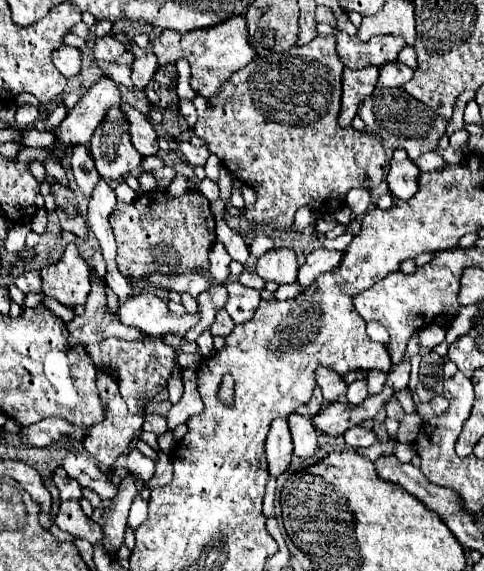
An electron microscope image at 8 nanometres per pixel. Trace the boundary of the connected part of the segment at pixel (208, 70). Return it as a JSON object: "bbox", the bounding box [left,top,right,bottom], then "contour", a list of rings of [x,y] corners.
{"bbox":[152,16,256,98],"contour":[[[232,16],[228,22],[220,26],[212,26],[208,30],[192,30],[190,34],[178,34],[172,30],[162,30],[152,38],[152,52],[158,56],[158,64],[176,64],[180,58],[188,60],[192,68],[190,86],[196,94],[204,98],[212,98],[222,82],[226,82],[236,70],[244,68],[248,62],[256,58],[254,48],[248,44],[248,28],[244,16]]]}

